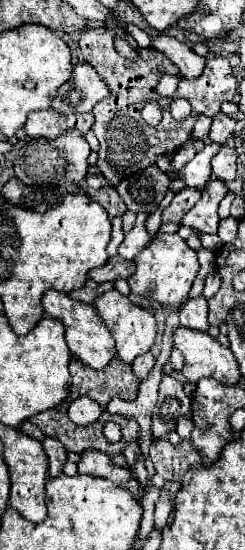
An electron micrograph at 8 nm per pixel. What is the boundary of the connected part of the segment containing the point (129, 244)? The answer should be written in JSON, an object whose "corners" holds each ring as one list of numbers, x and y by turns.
{"corners":[[138,213,132,231,128,231,126,237,124,237,124,241,120,243,118,253,120,253,124,259,134,259,134,255,136,255,138,251,142,251,142,249,146,247,146,243,152,239,152,237,146,233,146,229,144,229,144,223,147,217,147,213]]}

